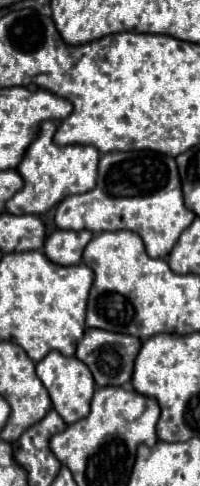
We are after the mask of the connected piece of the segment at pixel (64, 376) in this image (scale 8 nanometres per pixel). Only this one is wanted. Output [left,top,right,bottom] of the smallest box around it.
[37,351,93,425]

